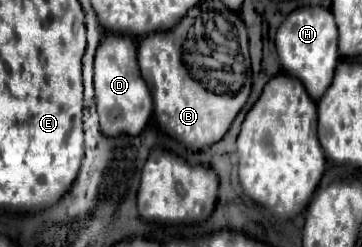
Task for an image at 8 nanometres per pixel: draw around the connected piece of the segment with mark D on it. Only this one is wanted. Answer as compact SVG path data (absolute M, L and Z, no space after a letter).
M107 34L95 54L95 104L101 132L115 138L117 134L141 134L153 112L153 98L137 66L137 50L131 38Z

